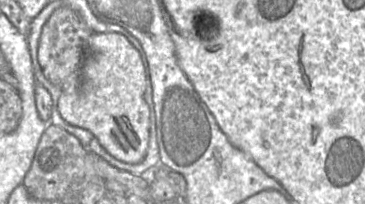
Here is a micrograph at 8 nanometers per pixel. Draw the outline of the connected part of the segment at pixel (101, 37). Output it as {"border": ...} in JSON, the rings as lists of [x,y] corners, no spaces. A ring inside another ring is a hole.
{"border":[[[93,33],[84,57],[79,84],[75,89],[63,90],[58,111],[70,125],[90,131],[100,145],[114,158],[130,164],[140,163],[149,143],[149,107],[145,100],[146,78],[140,53],[119,33]]]}

